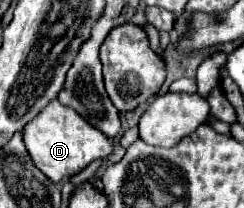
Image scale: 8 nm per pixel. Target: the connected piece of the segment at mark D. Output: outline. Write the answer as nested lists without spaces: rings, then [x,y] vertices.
[[[56,99],[54,103],[48,103],[26,127],[24,127],[24,145],[30,153],[30,159],[34,165],[48,175],[50,181],[60,183],[84,167],[88,167],[92,161],[106,157],[112,151],[112,141],[102,135],[102,131],[94,129],[90,123],[86,123],[72,107],[60,105]]]

